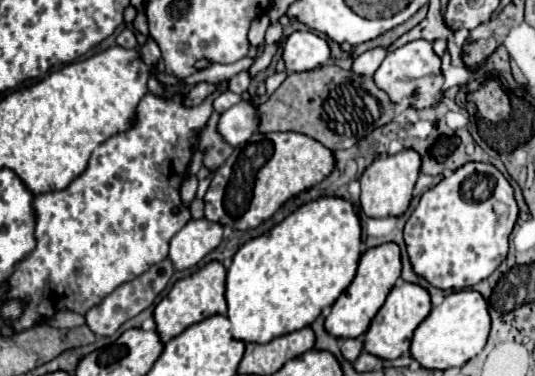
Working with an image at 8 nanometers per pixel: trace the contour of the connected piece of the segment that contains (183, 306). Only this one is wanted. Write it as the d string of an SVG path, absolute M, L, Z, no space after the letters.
M211 261L199 271L195 271L189 277L183 277L173 285L173 289L159 301L155 307L155 323L157 333L161 335L163 343L171 341L179 333L183 333L193 323L199 323L211 315L225 315L227 313L227 301L225 301L225 279L227 271L219 261Z

